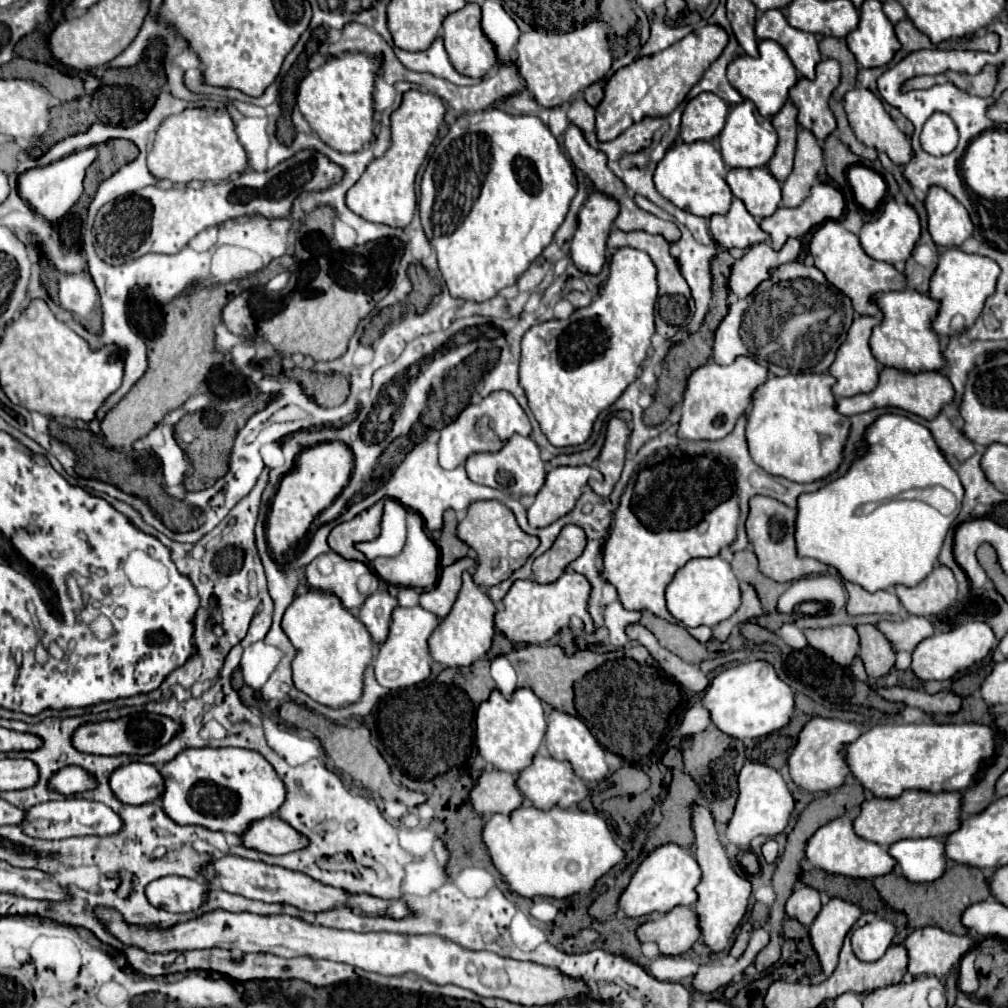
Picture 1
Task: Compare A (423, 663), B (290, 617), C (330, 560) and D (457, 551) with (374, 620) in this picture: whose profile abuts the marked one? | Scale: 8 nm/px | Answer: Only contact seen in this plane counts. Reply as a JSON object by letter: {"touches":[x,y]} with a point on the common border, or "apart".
{"A":{"touches":[389,626]},"B":{"touches":[366,628]},"C":{"touches":[367,597]},"D":"apart"}

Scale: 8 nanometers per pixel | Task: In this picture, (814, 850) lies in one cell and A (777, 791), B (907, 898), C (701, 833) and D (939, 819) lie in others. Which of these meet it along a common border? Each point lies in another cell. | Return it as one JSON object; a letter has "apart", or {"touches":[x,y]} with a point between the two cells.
{"A":"apart","B":{"touches":[885,874]},"C":"apart","D":{"touches":[866,839]}}

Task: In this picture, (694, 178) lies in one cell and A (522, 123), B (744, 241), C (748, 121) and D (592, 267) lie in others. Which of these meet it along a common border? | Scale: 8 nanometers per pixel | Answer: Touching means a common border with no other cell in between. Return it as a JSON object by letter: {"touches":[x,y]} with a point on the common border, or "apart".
{"A":"apart","B":{"touches":[724,213]},"C":{"touches":[721,156]},"D":"apart"}

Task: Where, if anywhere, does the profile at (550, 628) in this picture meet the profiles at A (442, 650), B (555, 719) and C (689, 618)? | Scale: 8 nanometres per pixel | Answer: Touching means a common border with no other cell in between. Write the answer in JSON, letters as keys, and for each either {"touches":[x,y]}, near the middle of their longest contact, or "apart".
{"A":{"touches":[494,621]},"B":"apart","C":"apart"}

